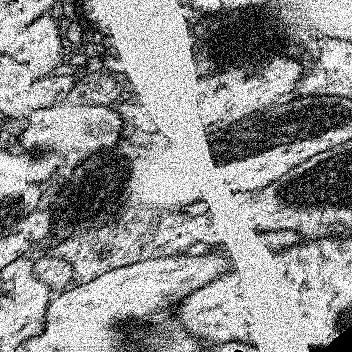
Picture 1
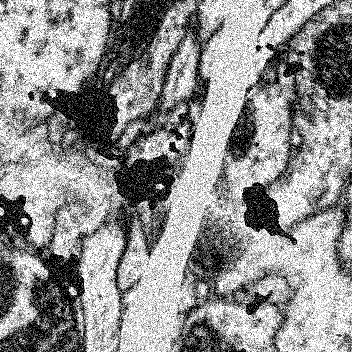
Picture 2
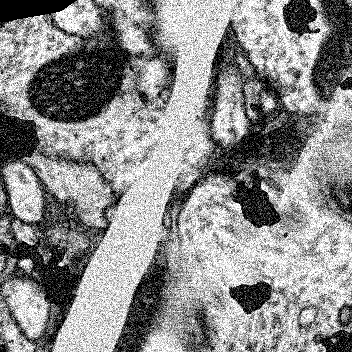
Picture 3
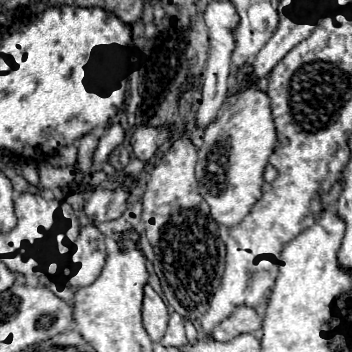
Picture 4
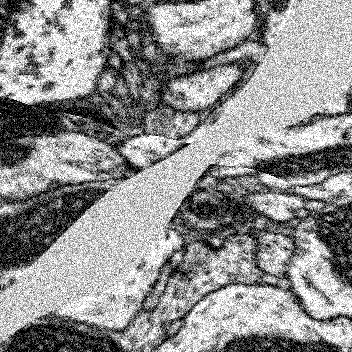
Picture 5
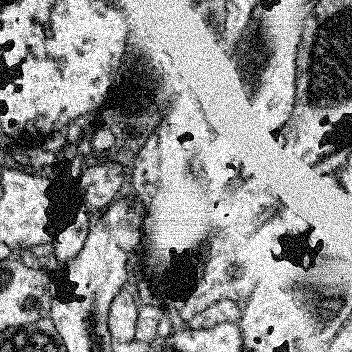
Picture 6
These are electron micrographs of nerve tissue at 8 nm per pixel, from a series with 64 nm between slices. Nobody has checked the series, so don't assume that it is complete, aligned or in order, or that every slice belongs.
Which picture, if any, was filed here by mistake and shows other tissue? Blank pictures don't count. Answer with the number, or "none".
3

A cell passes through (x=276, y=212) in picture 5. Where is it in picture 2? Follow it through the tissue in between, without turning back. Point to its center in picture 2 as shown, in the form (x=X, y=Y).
(x=185, y=299)

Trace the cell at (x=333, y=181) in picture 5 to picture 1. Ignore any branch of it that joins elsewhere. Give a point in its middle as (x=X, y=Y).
(x=2, y=254)

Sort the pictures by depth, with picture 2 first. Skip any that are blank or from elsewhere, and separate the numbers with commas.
2, 4, 6, 1, 5

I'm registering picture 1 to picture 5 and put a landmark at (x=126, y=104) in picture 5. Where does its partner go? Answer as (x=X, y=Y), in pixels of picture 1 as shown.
(x=114, y=58)

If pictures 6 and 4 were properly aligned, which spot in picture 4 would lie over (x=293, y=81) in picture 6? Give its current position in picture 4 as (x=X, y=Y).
(x=274, y=122)

